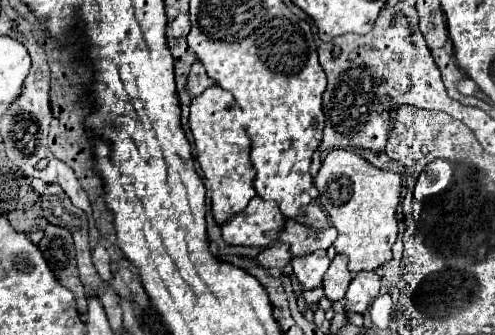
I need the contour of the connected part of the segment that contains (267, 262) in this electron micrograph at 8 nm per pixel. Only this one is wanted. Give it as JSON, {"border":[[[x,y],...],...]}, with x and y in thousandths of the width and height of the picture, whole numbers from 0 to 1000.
{"border":[[[558,725],[554,737],[537,737],[533,749],[521,755],[517,779],[529,791],[529,797],[562,797],[570,803],[582,779],[586,779],[586,755],[582,755],[582,731],[570,731],[570,725]]]}

